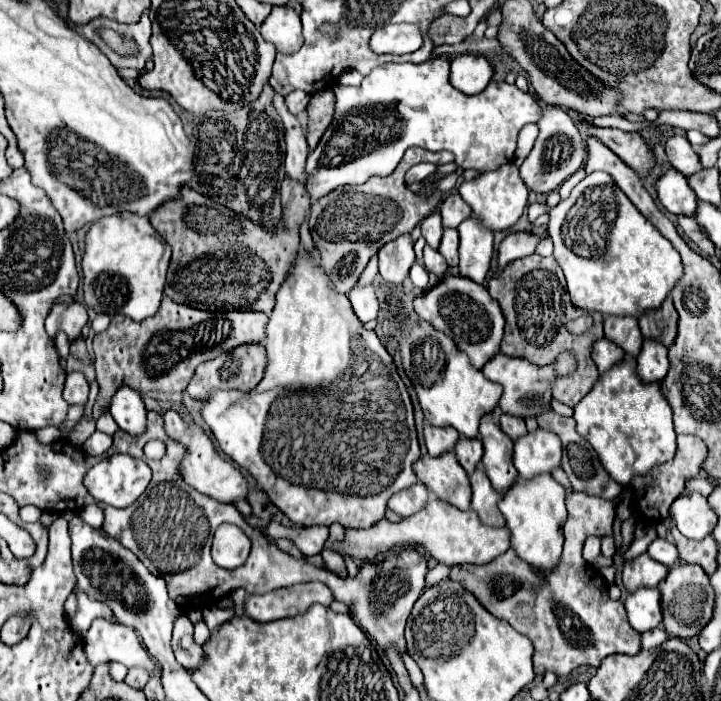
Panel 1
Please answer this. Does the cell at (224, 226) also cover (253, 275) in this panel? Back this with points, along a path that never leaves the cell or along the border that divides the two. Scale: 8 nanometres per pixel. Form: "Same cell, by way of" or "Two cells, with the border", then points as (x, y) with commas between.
Same cell, by way of (241, 252)

